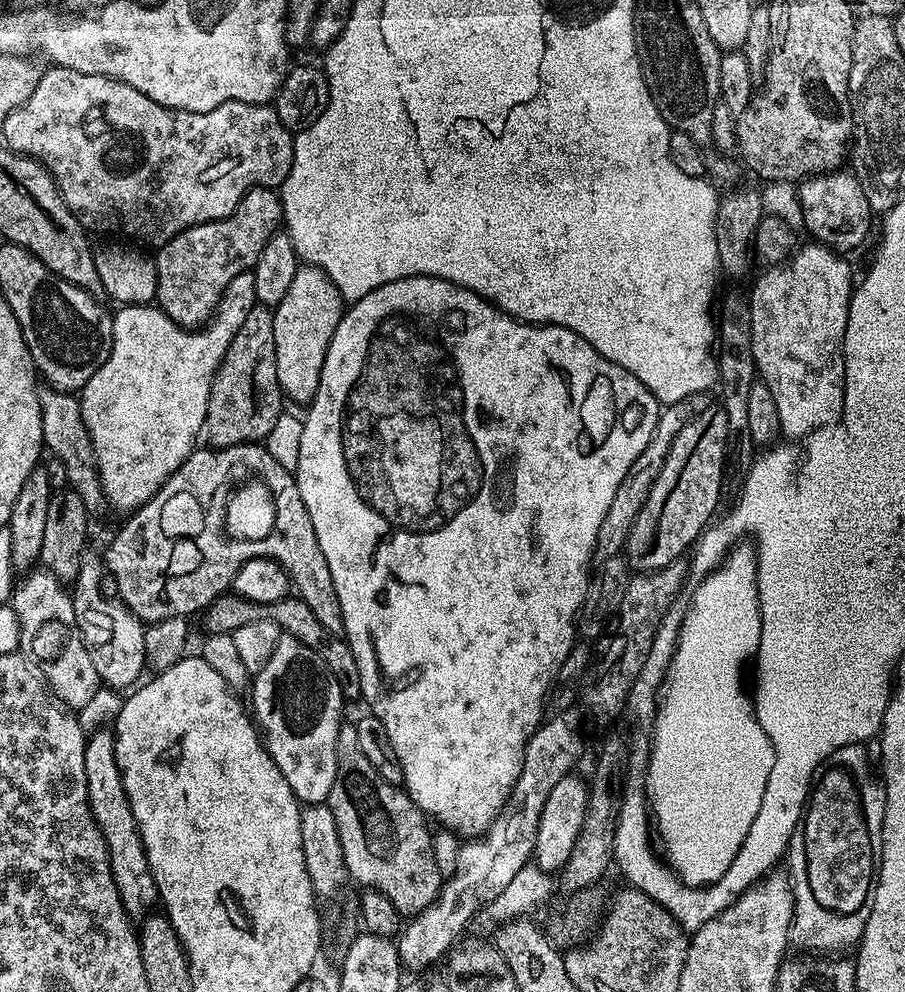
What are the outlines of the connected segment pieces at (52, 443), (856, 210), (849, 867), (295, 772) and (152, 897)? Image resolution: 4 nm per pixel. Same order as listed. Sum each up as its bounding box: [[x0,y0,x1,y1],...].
[[39,386,106,518],[799,170,874,254],[802,767,878,912],[251,635,346,805],[84,730,158,918]]

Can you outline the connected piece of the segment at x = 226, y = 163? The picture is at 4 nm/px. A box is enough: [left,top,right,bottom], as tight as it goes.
[2,66,294,246]

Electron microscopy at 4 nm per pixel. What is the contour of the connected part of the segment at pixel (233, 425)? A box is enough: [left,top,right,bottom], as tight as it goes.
[202,302,286,448]

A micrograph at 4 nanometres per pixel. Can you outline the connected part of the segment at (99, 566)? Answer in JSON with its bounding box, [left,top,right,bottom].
[70,550,146,690]

